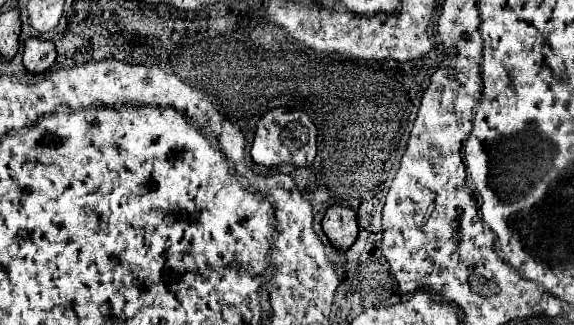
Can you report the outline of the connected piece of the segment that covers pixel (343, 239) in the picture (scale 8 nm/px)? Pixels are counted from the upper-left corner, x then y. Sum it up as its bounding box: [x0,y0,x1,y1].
[322,205,358,251]

